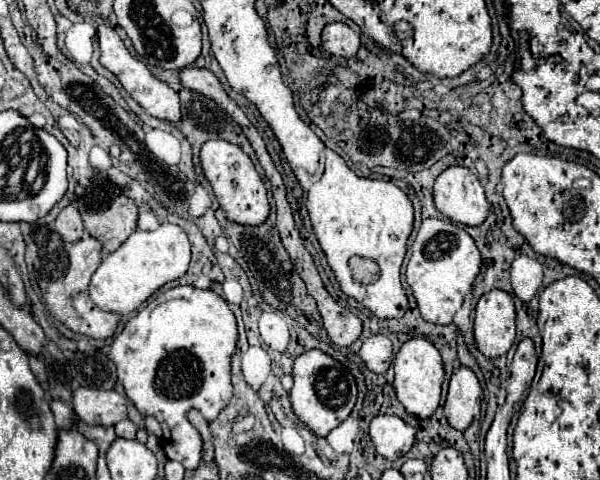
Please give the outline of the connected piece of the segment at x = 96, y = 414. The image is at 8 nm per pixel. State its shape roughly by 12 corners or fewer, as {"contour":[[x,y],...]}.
{"contour":[[79,388],[73,410],[91,426],[115,426],[127,418],[115,390]]}

